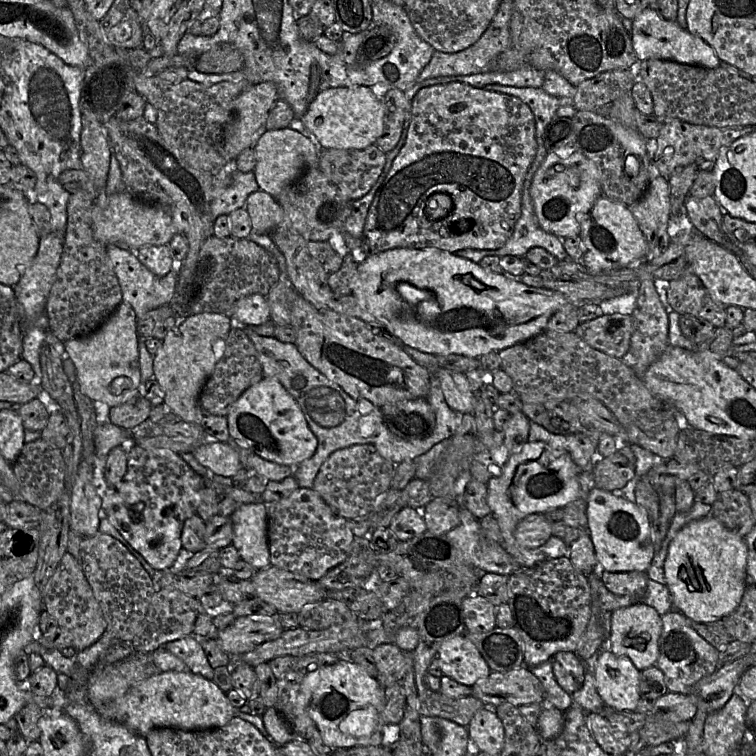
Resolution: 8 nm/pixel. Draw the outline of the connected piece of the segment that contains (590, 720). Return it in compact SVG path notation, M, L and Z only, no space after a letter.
M587 713L586 719L593 738L606 753L628 753L627 733L619 731L601 713Z

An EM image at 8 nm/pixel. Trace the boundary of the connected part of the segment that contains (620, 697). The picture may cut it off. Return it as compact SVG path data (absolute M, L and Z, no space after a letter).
M601 649L591 662L596 689L604 705L618 712L633 712L641 698L640 671L625 656Z

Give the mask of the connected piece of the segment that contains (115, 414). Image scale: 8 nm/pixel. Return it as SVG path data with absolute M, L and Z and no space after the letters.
M139 392L123 404L110 407L107 422L130 430L148 419L152 406Z

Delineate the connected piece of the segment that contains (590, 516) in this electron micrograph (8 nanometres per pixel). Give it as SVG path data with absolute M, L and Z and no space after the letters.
M596 487L583 493L582 501L586 501L587 530L601 570L646 572L654 557L652 527L646 513L621 494Z

